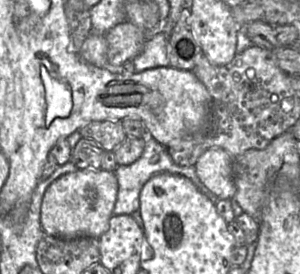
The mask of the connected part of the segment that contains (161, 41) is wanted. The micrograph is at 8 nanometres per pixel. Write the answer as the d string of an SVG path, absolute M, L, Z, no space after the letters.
M145 32L146 43L139 55L132 63L136 72L143 72L147 69L169 66L168 39L164 32Z

